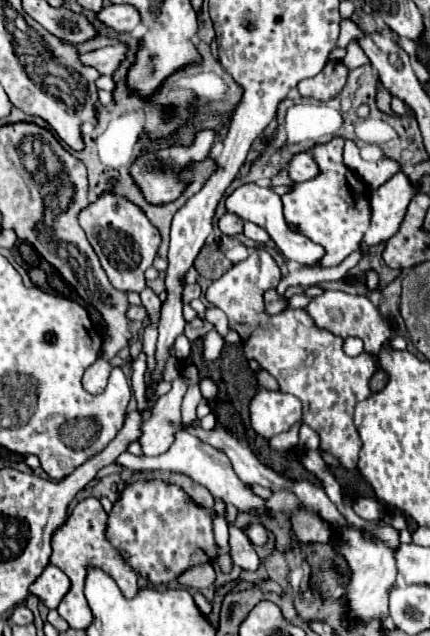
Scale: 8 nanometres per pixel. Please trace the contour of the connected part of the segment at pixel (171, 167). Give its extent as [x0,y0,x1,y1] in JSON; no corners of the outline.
[130,129,216,205]

